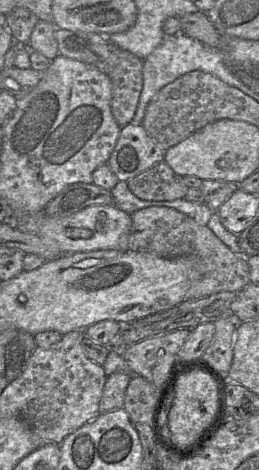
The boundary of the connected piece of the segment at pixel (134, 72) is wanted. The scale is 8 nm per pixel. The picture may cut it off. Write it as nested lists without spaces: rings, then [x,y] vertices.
[[[56,28],[55,39],[60,55],[91,64],[109,77],[112,84],[111,112],[113,117],[119,126],[130,123],[135,114],[143,86],[144,61],[129,51],[116,46],[98,33]]]

